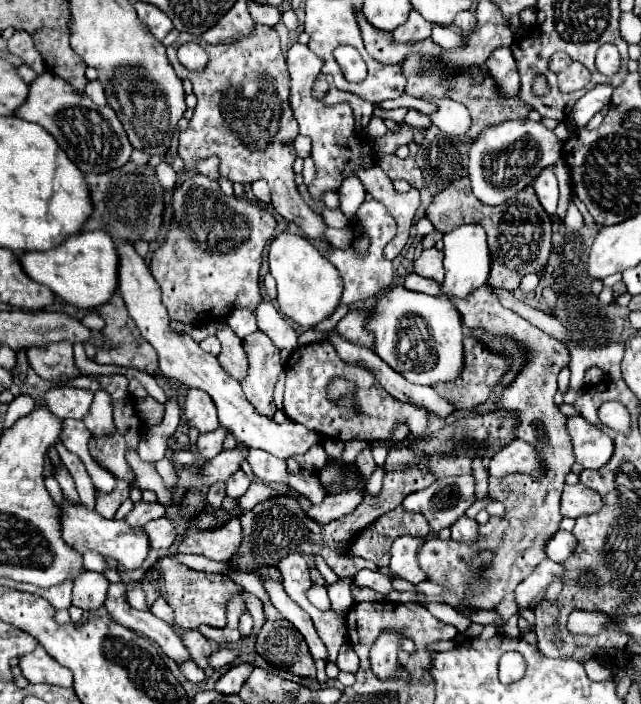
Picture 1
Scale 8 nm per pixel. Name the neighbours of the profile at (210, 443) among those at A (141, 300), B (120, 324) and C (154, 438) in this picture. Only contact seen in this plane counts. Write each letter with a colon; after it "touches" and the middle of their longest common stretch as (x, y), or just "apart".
A: touches (224, 426)
B: apart
C: apart

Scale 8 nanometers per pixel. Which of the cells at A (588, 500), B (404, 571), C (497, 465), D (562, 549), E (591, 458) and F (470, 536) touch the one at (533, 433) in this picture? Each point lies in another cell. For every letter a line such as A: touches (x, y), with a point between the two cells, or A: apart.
A: touches (560, 501)
B: touches (417, 560)
C: touches (522, 472)
D: touches (546, 544)
E: touches (569, 439)
F: touches (466, 542)

